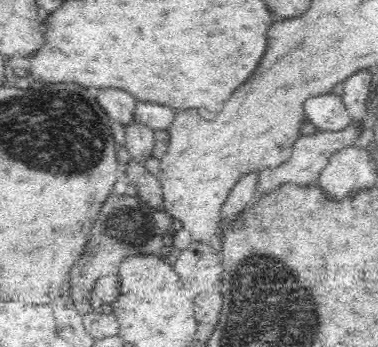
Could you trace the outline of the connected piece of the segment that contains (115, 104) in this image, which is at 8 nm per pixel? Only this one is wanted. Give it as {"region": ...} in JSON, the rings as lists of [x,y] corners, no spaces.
{"region":[[[103,88],[97,92],[97,102],[103,110],[107,110],[113,122],[127,125],[133,120],[135,98],[129,92],[121,88]]]}

